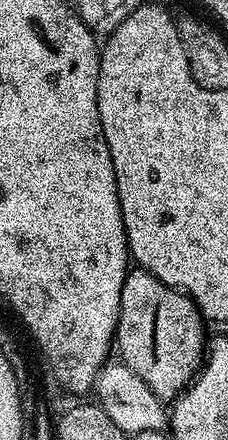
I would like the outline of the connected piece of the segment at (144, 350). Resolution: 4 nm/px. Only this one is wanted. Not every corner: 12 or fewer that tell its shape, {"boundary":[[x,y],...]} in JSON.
{"boundary":[[129,268],[119,360],[163,403],[196,376],[206,322],[190,298]]}

